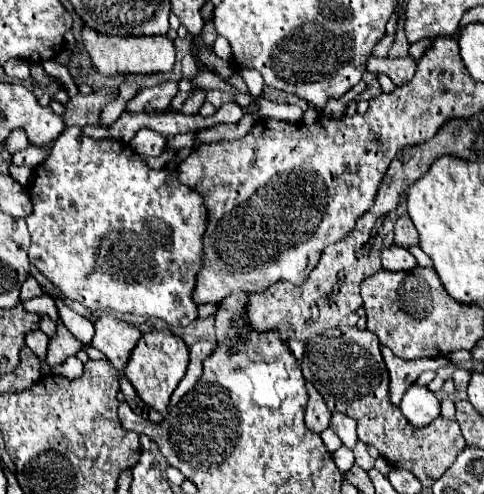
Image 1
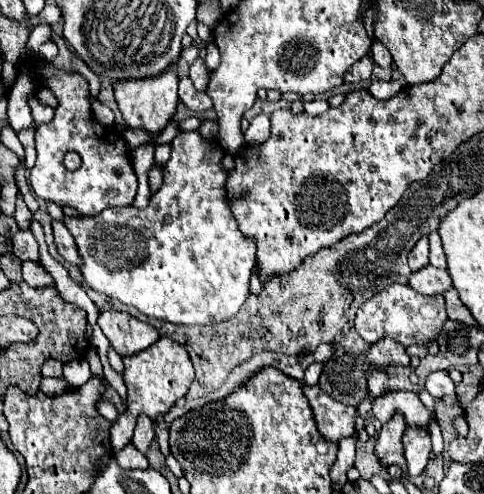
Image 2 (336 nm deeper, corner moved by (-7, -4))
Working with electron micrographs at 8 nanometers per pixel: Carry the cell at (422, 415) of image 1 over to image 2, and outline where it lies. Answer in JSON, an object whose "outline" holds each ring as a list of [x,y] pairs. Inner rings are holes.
{"outline":[[[407,427],[403,433],[403,445],[405,445],[405,459],[407,459],[409,475],[411,477],[421,475],[431,453],[429,433],[421,427]]]}

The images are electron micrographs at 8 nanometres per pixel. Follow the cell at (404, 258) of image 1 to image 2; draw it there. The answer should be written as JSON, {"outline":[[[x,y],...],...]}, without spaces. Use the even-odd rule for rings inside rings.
{"outline":[[[427,265],[411,273],[409,287],[413,287],[417,293],[423,293],[423,295],[437,295],[437,293],[445,293],[447,289],[451,289],[451,277],[447,271]]]}

